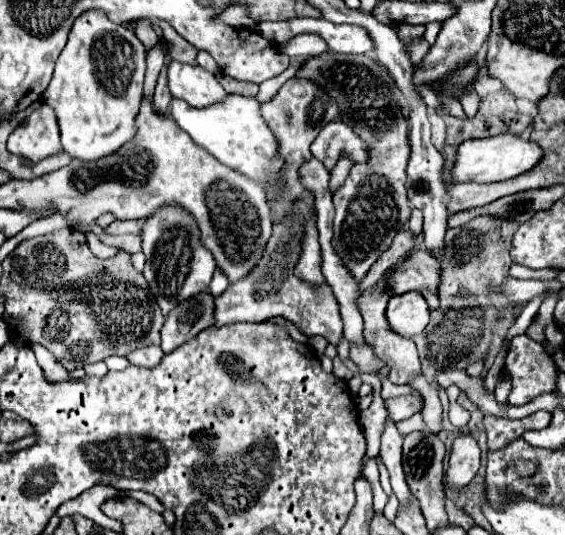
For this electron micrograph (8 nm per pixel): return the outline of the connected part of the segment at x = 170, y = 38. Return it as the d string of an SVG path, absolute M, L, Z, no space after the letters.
M148 18L148 22L158 24L164 32L164 40L168 44L172 44L172 52L168 52L168 56L172 56L172 60L180 60L180 62L188 62L188 64L196 64L196 48L186 42L168 22L160 20L160 18Z

